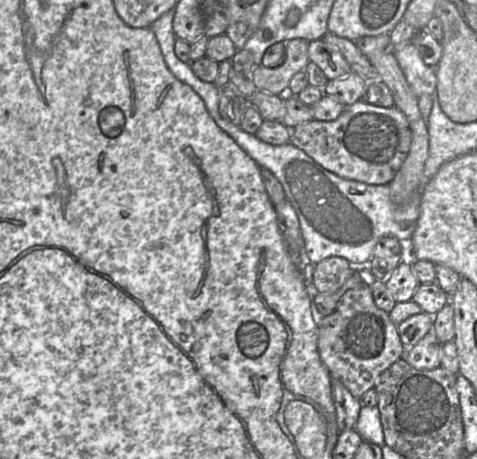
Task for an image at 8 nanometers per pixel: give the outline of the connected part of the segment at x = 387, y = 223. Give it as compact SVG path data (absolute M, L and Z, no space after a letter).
M173 7L150 26L158 40L168 69L181 82L191 86L203 99L215 123L260 167L271 171L281 183L286 200L291 203L299 219L306 262L312 263L313 270L315 264L334 256L344 258L351 264L365 262L371 256L379 239L384 236L394 236L405 243L411 241L420 215L423 187L419 185L405 205L397 206L390 198L388 184L370 185L341 178L324 169L292 143L280 146L265 143L256 135L249 134L240 126L225 120L219 111L221 89L213 82L199 79L194 74L191 64L182 62L175 54L174 46L177 37L172 25L174 16Z

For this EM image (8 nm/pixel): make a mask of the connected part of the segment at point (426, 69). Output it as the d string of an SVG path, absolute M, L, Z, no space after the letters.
M414 43L392 47L407 83L417 97L433 95L436 92L435 68L426 65Z

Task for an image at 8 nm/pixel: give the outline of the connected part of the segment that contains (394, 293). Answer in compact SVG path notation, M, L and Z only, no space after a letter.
M407 249L407 259L401 261L385 280L387 290L396 303L412 300L420 284L412 269L412 259L414 258Z

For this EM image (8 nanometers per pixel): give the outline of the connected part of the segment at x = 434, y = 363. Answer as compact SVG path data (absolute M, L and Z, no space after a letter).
M432 328L416 345L405 349L403 359L418 370L435 369L440 367L441 347Z

